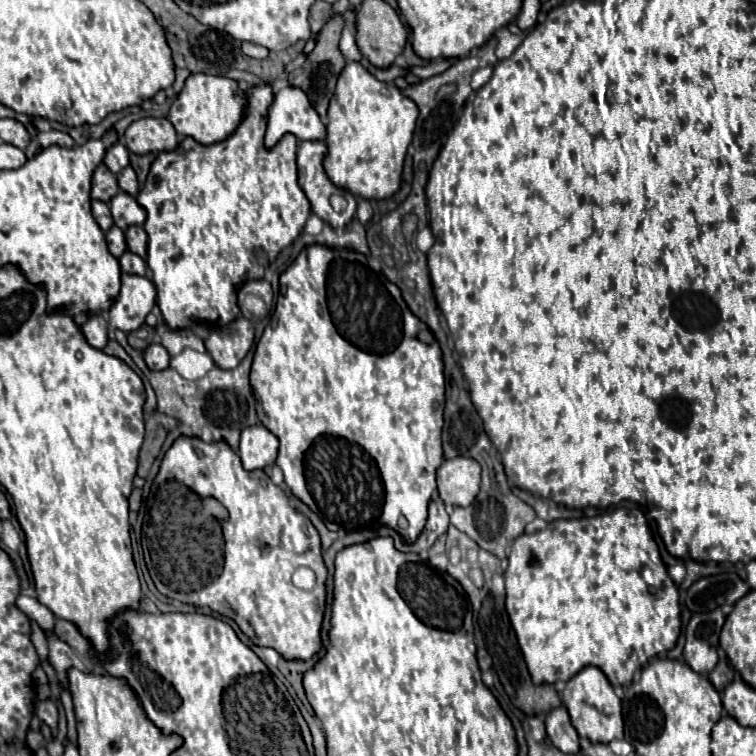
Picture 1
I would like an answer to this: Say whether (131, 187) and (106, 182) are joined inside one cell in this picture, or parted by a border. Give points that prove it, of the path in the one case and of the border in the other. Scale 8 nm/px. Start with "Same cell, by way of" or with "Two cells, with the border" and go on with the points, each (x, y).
Two cells, with the border (116, 175), (120, 191)

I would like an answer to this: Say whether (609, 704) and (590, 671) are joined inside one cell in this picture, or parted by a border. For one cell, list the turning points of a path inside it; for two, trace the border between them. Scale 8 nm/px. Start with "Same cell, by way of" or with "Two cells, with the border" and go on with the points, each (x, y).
Same cell, by way of (600, 700)

